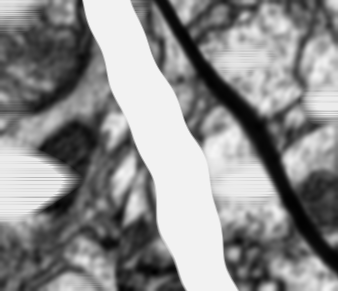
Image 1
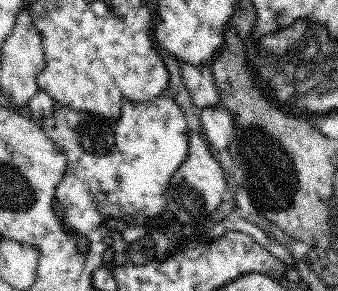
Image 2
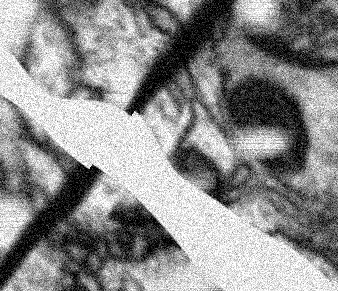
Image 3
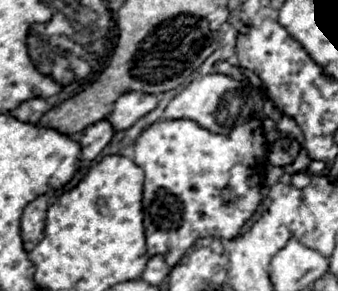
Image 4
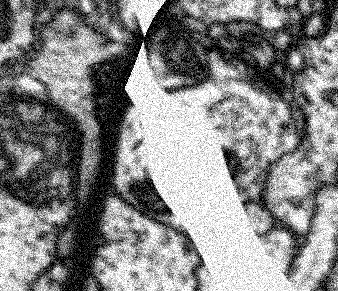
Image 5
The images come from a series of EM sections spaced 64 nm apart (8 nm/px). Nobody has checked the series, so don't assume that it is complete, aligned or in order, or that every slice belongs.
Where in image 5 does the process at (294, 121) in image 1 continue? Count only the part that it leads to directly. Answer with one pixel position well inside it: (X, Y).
(259, 219)

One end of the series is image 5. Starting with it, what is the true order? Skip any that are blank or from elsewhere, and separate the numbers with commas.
5, 4, 3, 2, 1

